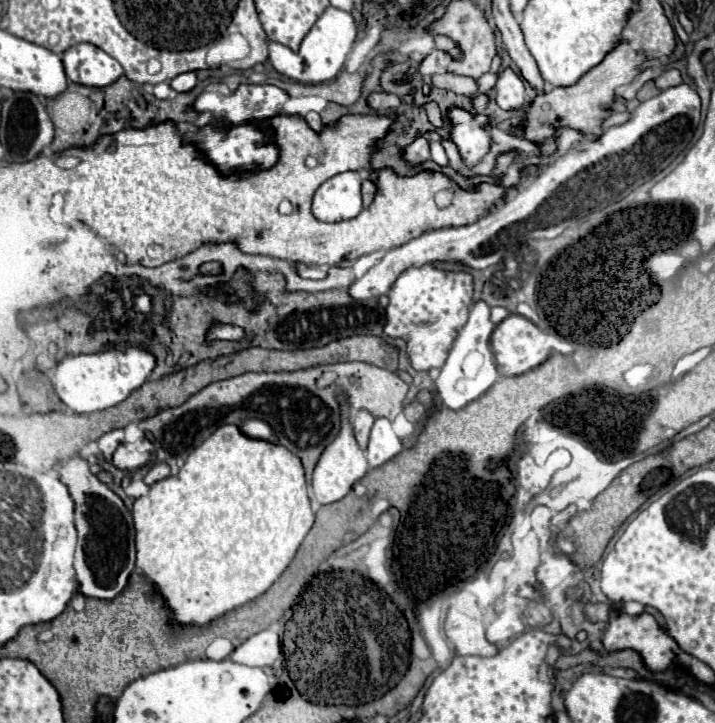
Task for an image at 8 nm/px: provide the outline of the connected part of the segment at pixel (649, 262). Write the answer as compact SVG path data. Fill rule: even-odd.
M676 247L654 253L652 257L648 257L644 261L644 269L656 279L656 281L662 281L662 279L672 279L684 265L686 261L678 255L678 251L674 251Z

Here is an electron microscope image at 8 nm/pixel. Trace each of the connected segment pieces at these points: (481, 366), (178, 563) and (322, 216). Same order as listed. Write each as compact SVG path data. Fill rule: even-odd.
M478 301L470 309L470 317L468 317L466 325L458 331L458 337L454 339L454 345L448 353L448 359L442 365L438 379L434 381L436 393L444 407L448 407L452 411L466 407L474 399L482 397L494 385L494 381L500 377L494 357L492 357L492 351L490 351L492 331L494 331L494 325L490 323L490 309L486 303Z
M238 425L218 427L198 449L194 449L188 455L184 467L176 475L156 481L144 497L138 497L134 501L132 515L134 515L136 551L138 551L136 565L144 571L144 575L156 585L158 593L166 599L166 605L172 609L172 621L182 623L182 625L206 625L212 619L216 619L216 617L220 617L220 615L224 615L224 613L228 613L248 601L260 597L262 593L266 593L272 587L272 583L284 573L284 569L290 565L300 543L304 541L304 537L308 535L308 531L314 525L314 511L312 511L310 499L308 499L308 485L306 485L302 459L294 457L294 453L290 453L290 449L286 449L284 445L270 443L264 439L246 437Z
M340 173L322 183L314 195L312 213L320 221L346 221L360 213L360 175Z

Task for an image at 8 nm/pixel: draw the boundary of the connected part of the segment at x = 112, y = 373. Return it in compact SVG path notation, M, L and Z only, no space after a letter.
M138 347L122 351L102 351L92 355L74 355L58 363L54 375L54 389L62 403L74 413L92 413L122 403L134 389L138 389L150 371L154 369L154 357Z

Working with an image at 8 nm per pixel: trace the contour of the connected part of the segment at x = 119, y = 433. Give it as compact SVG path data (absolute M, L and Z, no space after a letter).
M114 429L114 431L110 431L110 433L106 433L106 435L102 435L102 437L98 439L98 445L100 445L100 451L102 451L102 455L104 455L104 461L110 463L110 457L114 455L114 449L116 449L122 441L124 441L124 429Z

